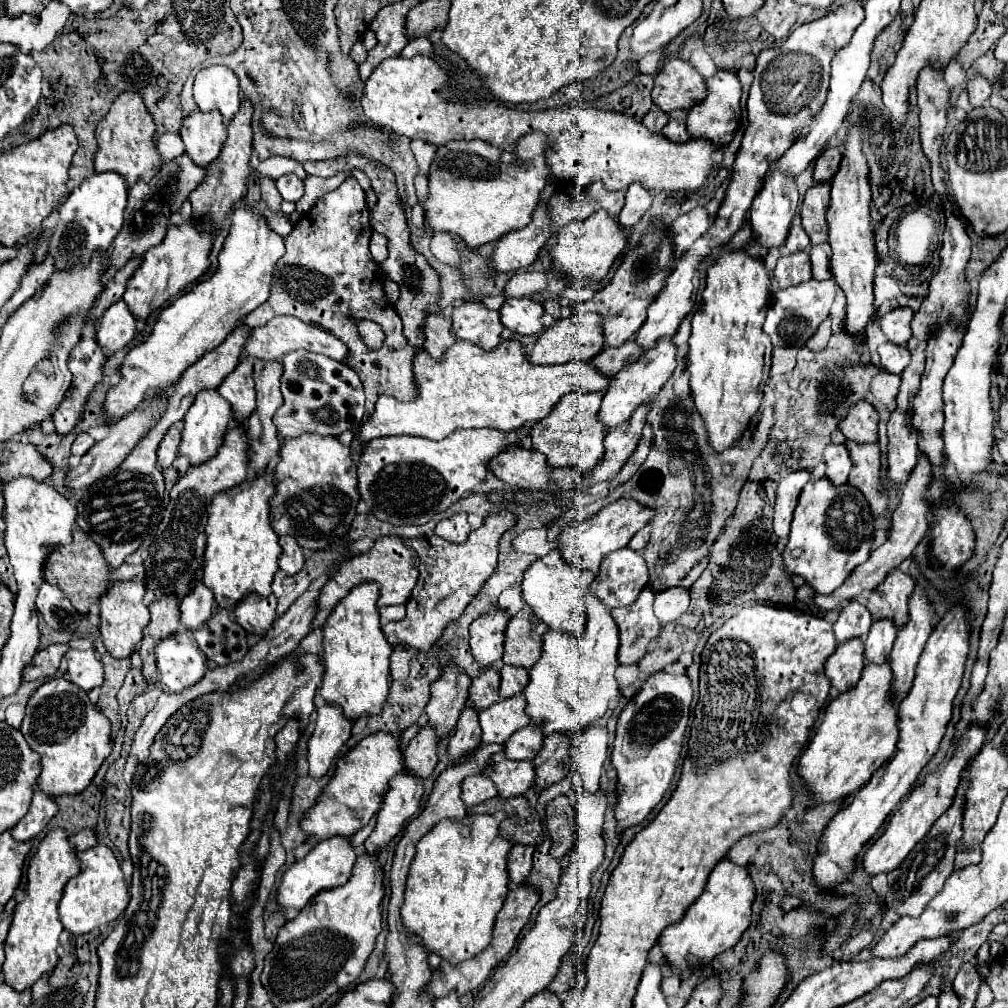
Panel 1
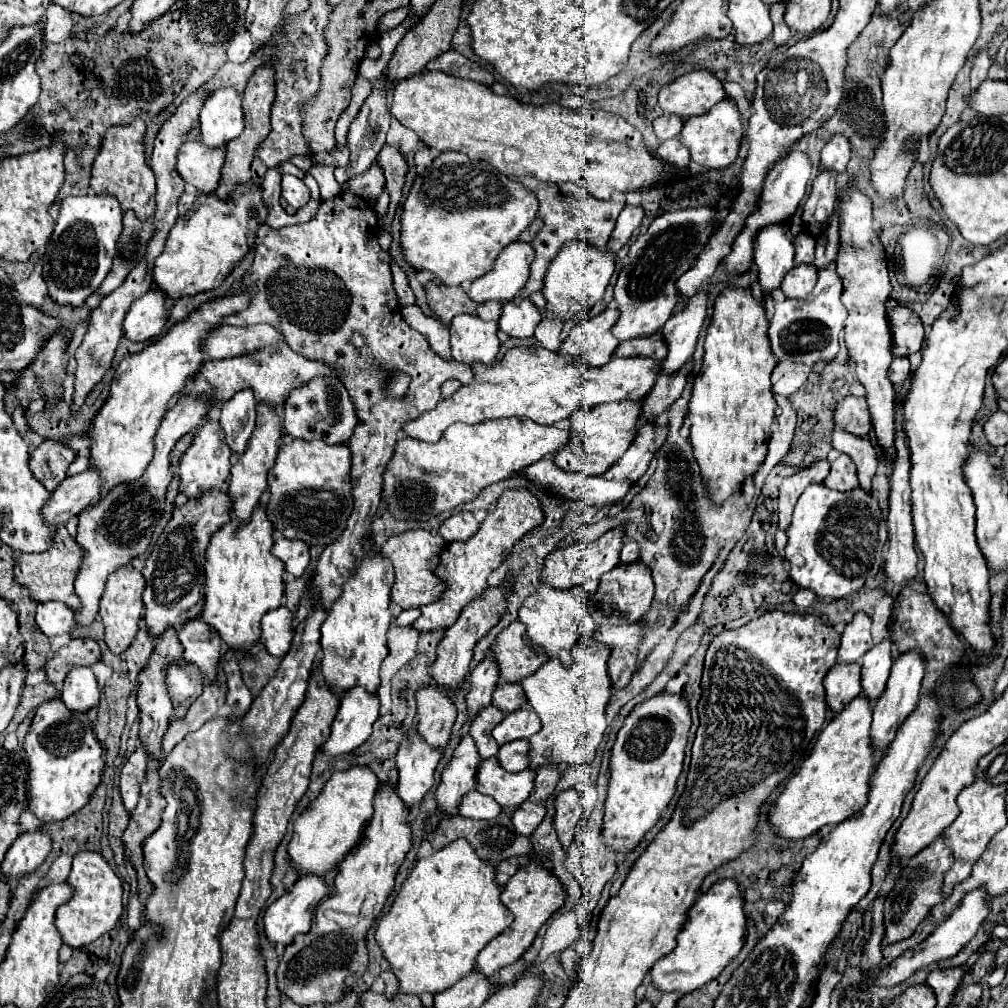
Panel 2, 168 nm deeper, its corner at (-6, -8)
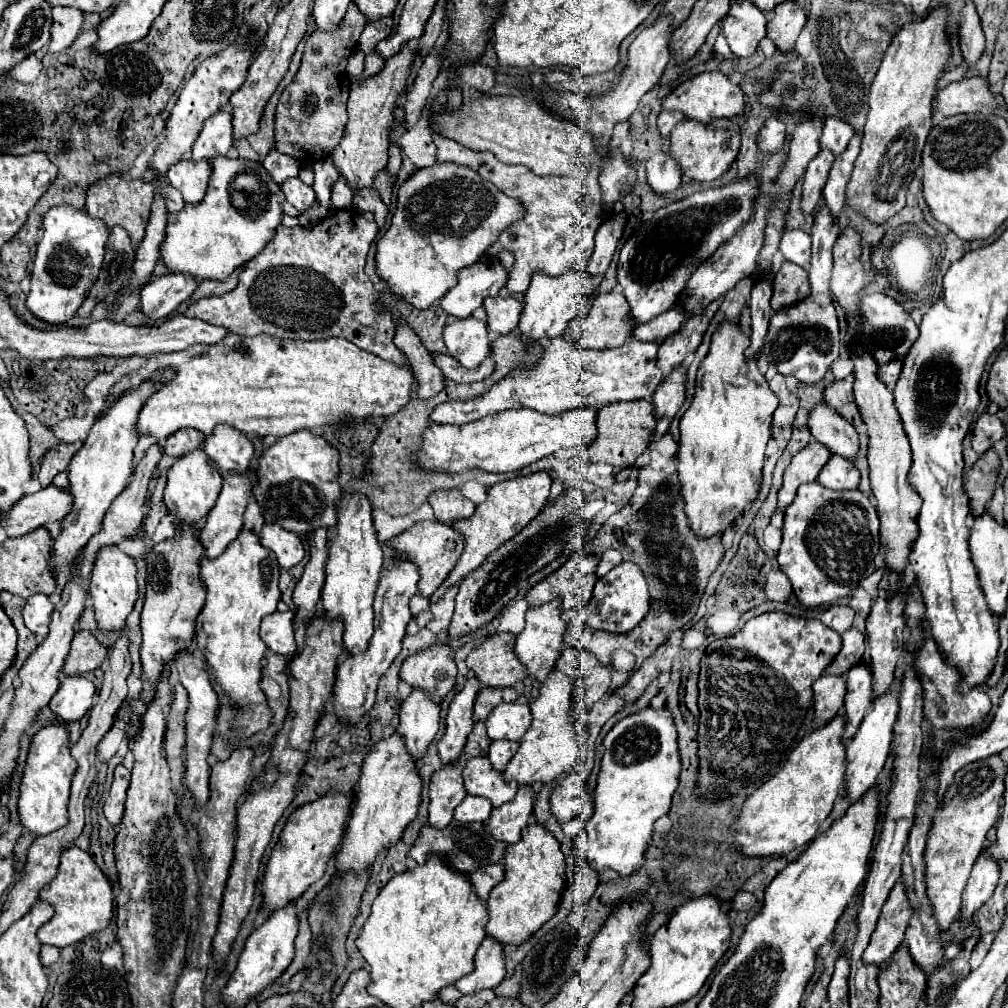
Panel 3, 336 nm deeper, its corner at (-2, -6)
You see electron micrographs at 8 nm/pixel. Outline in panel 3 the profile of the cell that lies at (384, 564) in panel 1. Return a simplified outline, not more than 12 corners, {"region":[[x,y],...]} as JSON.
{"region":[[412,524],[388,542],[432,596],[464,550],[452,524]]}

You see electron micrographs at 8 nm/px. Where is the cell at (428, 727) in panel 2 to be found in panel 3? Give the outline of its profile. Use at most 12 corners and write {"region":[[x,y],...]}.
{"region":[[448,644],[404,660],[400,678],[442,702],[456,680]]}

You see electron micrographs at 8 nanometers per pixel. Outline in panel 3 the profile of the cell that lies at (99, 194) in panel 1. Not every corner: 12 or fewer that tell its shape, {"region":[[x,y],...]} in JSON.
{"region":[[84,210],[44,214],[26,308],[76,314],[110,230]]}

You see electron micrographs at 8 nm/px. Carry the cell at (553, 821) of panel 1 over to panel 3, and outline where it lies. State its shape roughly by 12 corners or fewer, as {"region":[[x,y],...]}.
{"region":[[568,774],[552,794],[552,814],[568,822],[582,810],[586,774]]}

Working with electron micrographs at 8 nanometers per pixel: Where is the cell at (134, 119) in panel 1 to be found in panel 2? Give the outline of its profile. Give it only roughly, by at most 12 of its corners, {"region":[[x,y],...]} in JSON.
{"region":[[142,120],[108,128],[92,166],[96,194],[150,220],[156,180]]}

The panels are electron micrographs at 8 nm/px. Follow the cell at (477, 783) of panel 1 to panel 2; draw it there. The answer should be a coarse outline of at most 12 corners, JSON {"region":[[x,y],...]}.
{"region":[[476,790],[464,794],[458,814],[492,820],[502,806]]}

